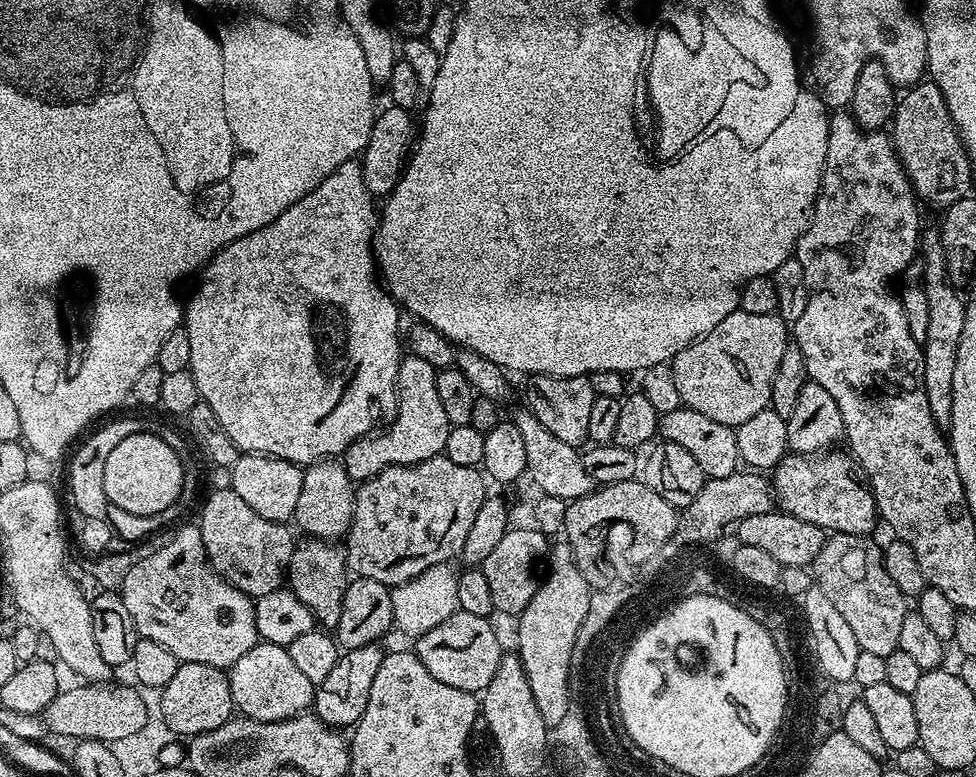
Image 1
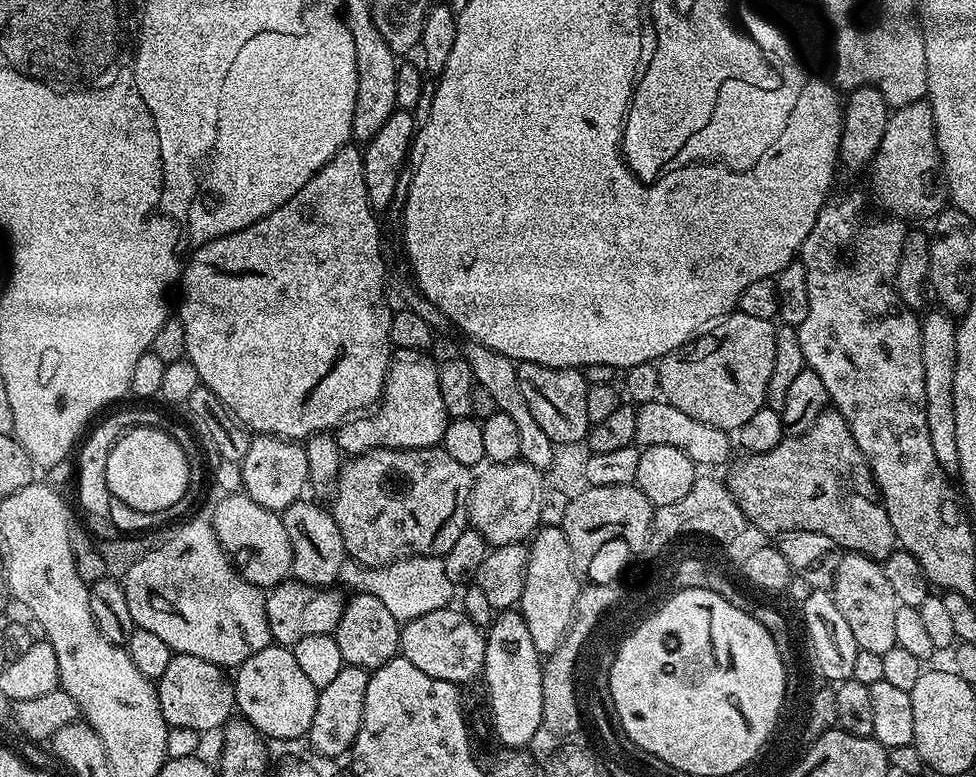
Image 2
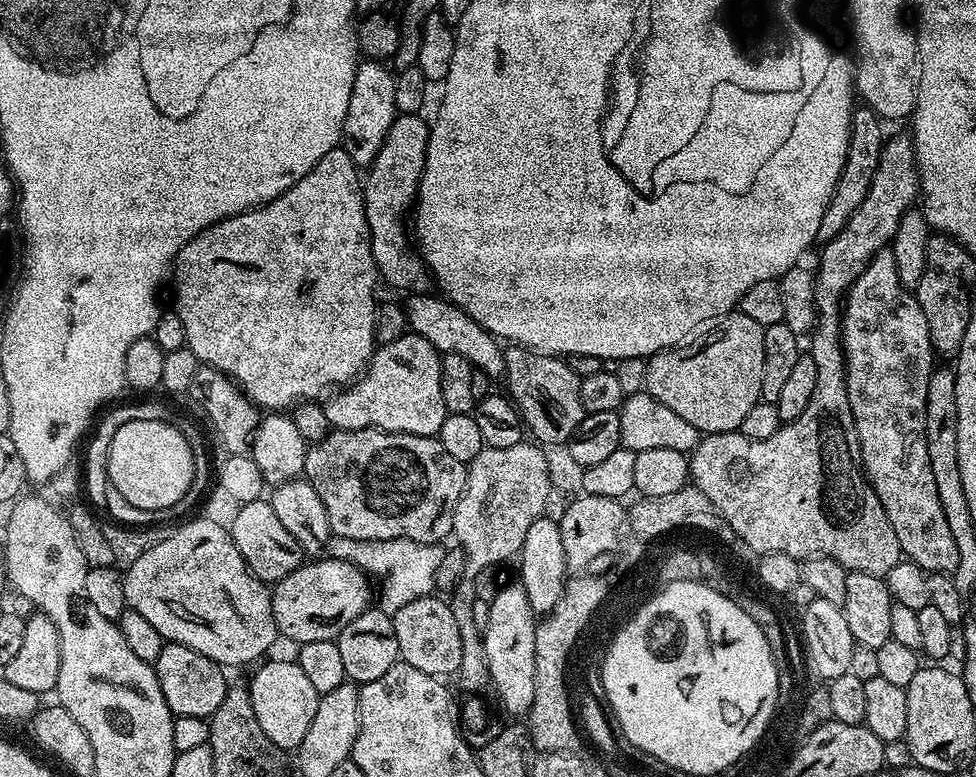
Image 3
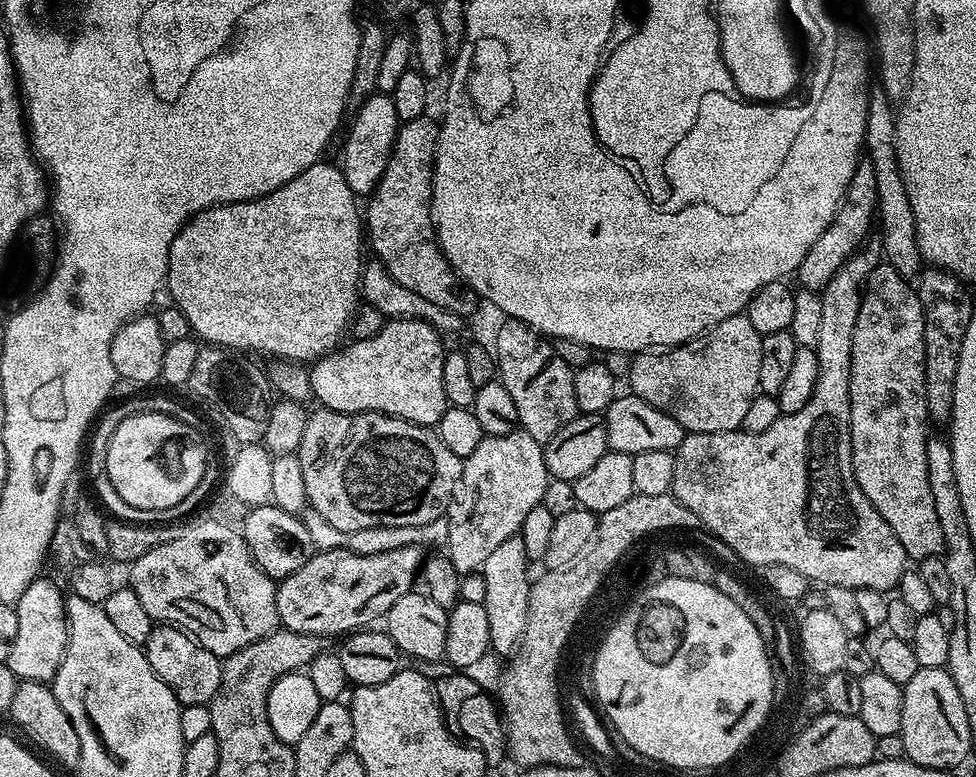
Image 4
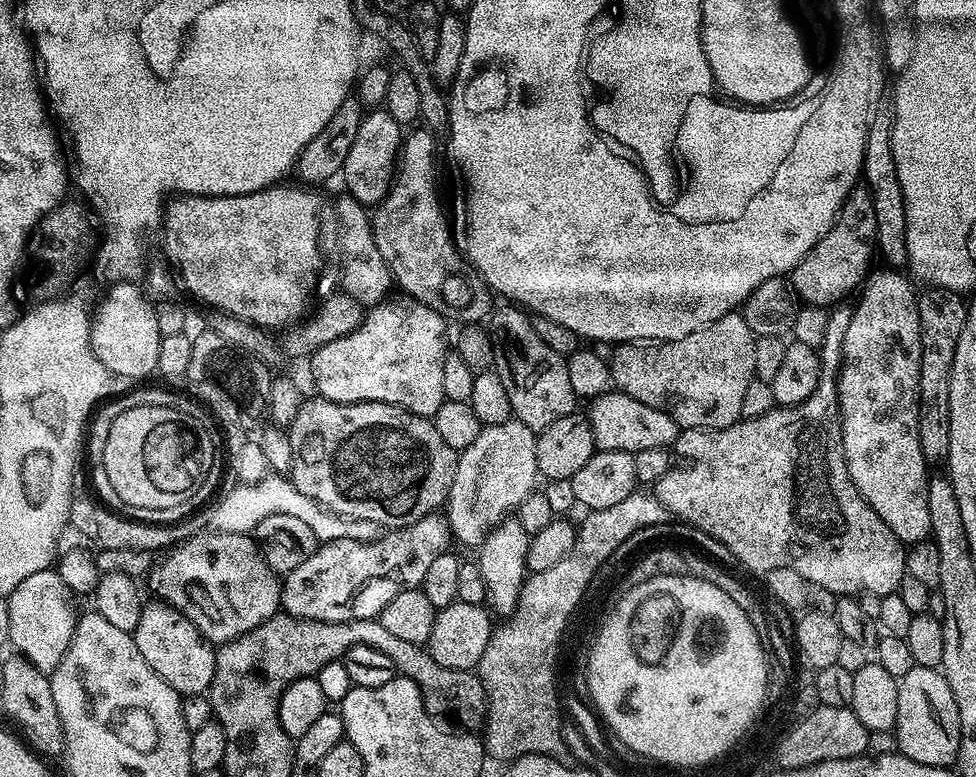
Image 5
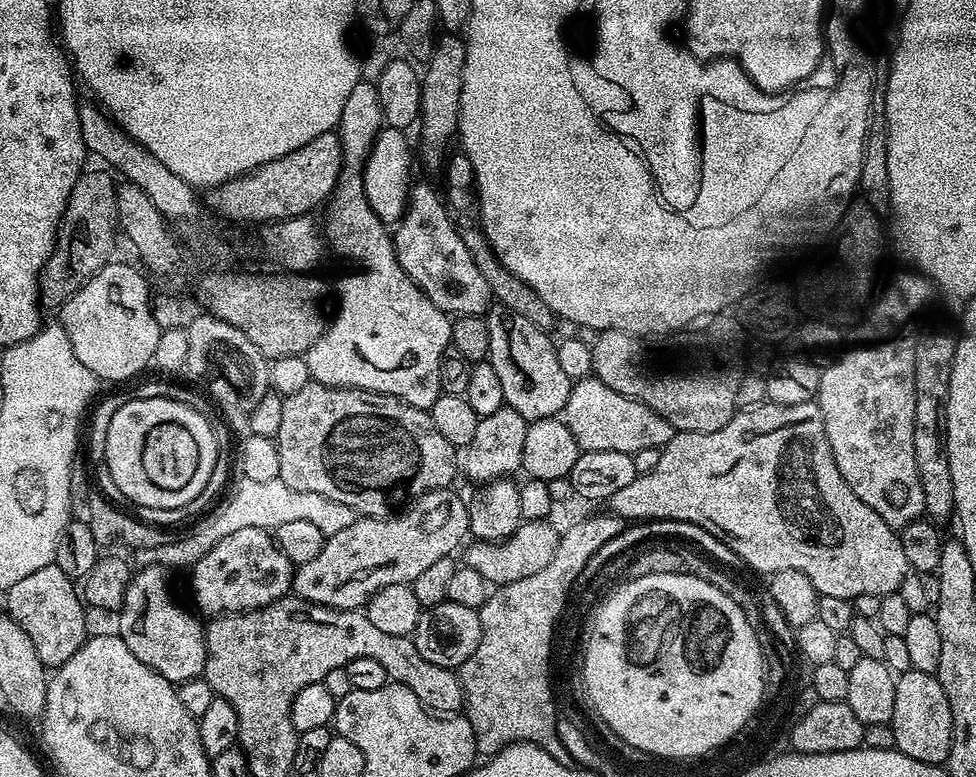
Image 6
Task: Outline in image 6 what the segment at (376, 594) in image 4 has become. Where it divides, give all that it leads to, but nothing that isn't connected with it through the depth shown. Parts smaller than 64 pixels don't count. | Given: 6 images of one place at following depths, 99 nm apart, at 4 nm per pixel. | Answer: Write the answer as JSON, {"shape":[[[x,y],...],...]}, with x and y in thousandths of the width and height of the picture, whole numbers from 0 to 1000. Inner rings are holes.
{"shape":[[[450,628],[439,633],[409,662],[397,667],[366,667],[359,677],[355,677],[355,682],[346,682],[346,687],[335,691],[330,708],[326,708],[326,714],[300,735],[298,761],[309,772],[317,772],[330,780],[369,785],[387,759],[405,752],[421,752],[424,744],[428,744],[428,739],[432,739],[432,734],[438,734],[442,726],[449,723],[449,718],[463,716],[466,705],[471,699],[476,699],[475,690],[481,689],[481,650],[475,650],[474,641],[463,632],[459,628]]]}

